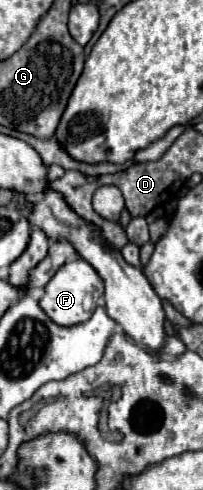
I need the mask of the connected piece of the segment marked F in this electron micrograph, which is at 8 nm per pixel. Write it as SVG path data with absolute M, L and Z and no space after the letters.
M75 259L75 261L67 261L55 275L53 279L45 285L45 295L41 297L41 307L43 311L57 323L63 327L71 327L77 323L87 321L95 307L99 305L103 297L103 279L99 277L99 273L85 261L85 259Z

